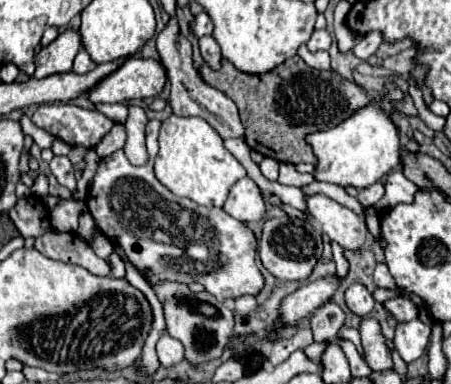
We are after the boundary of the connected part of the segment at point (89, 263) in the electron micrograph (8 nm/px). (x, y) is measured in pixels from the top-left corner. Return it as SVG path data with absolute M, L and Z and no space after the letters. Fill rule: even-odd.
M49 231L41 237L35 239L35 249L51 259L65 261L79 265L87 269L93 275L109 275L109 265L105 259L97 257L89 243L81 239L79 235L69 235L69 233L59 233L59 231Z

